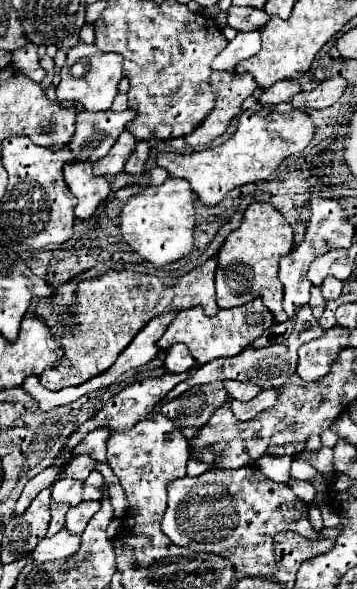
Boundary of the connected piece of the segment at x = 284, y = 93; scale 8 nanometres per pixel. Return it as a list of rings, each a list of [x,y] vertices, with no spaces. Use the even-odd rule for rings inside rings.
[[[280,80],[276,84],[272,84],[270,88],[262,90],[258,94],[258,102],[262,106],[266,104],[280,104],[280,102],[290,102],[290,98],[294,94],[300,92],[300,84],[298,82],[292,82],[292,80]]]

